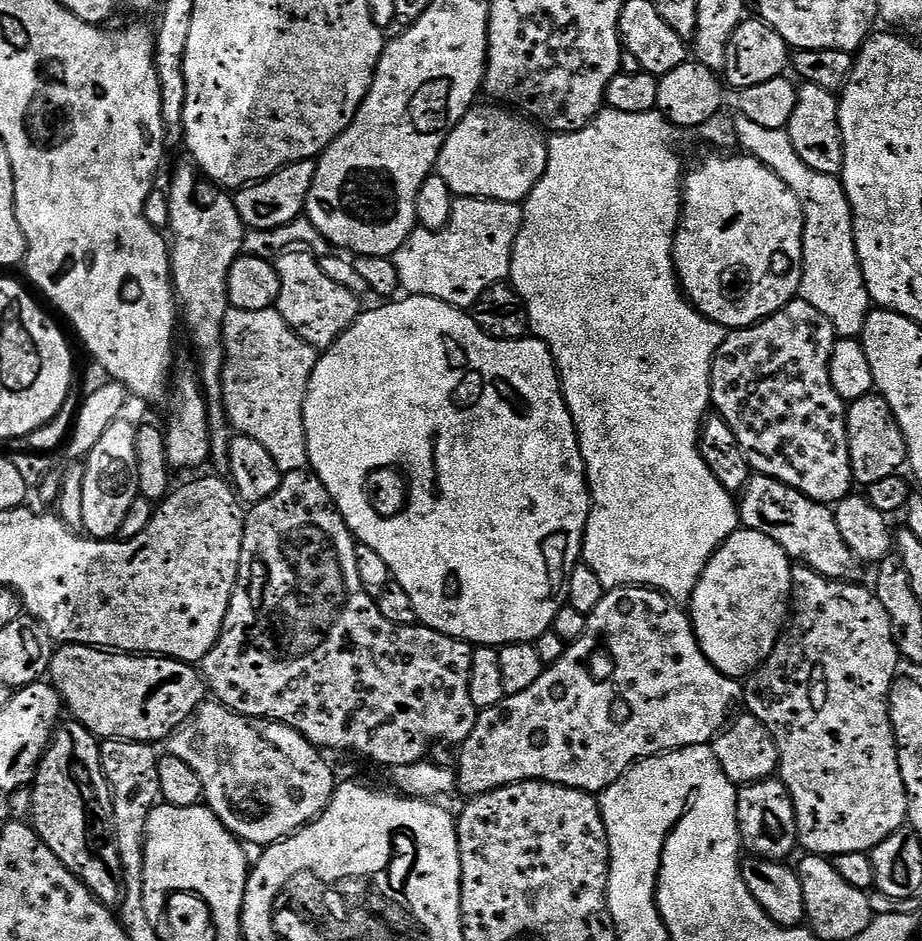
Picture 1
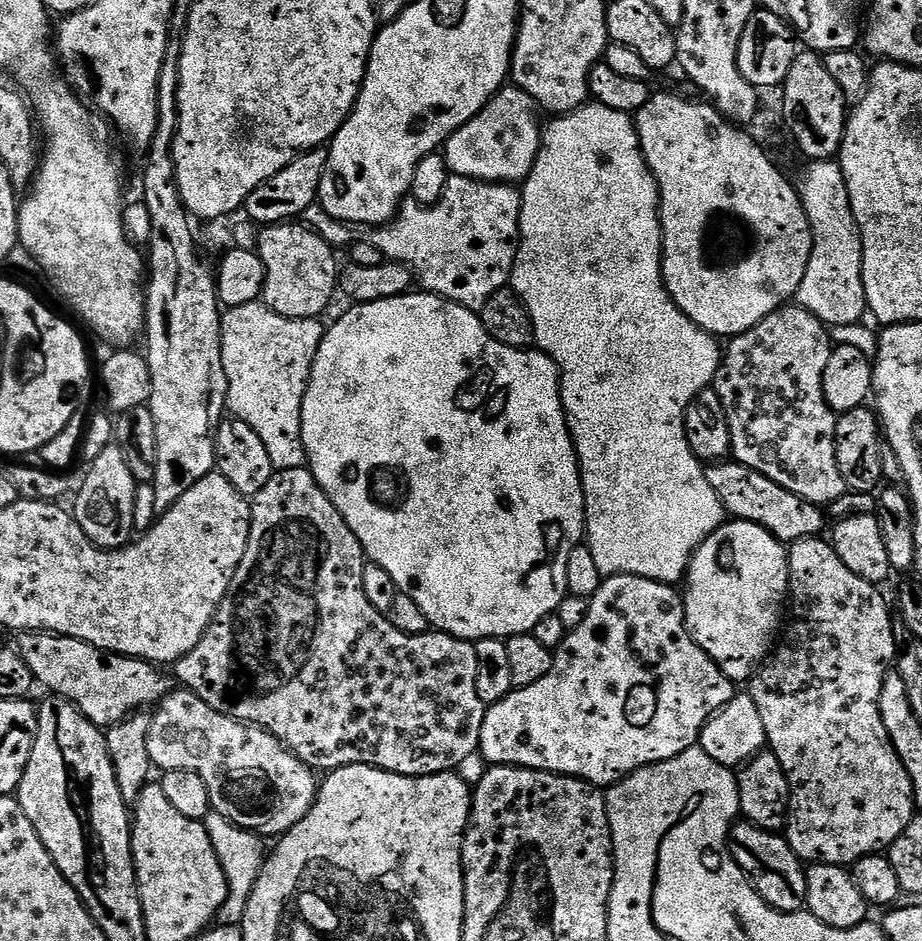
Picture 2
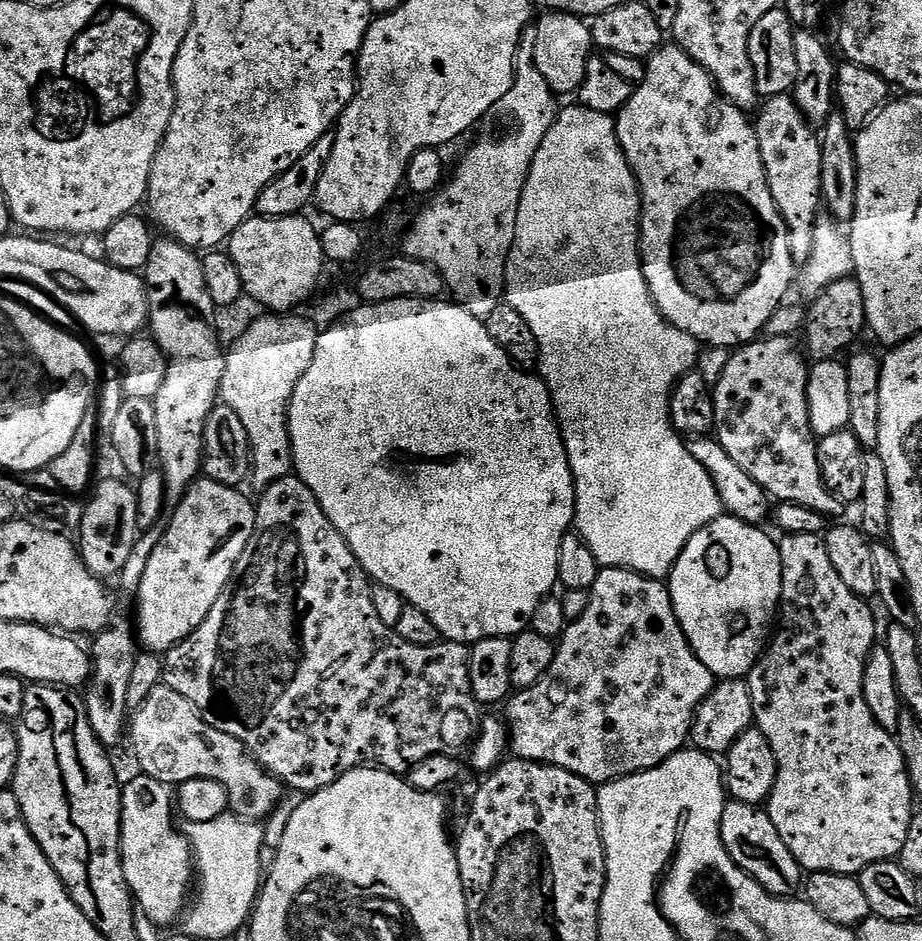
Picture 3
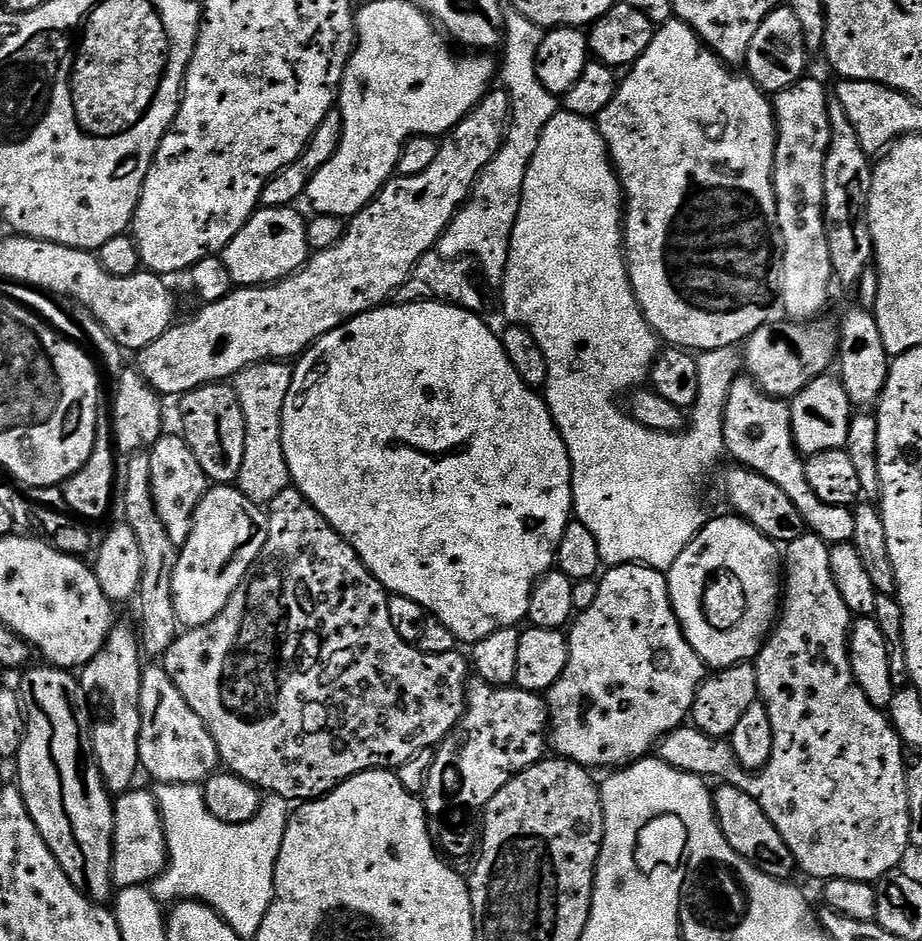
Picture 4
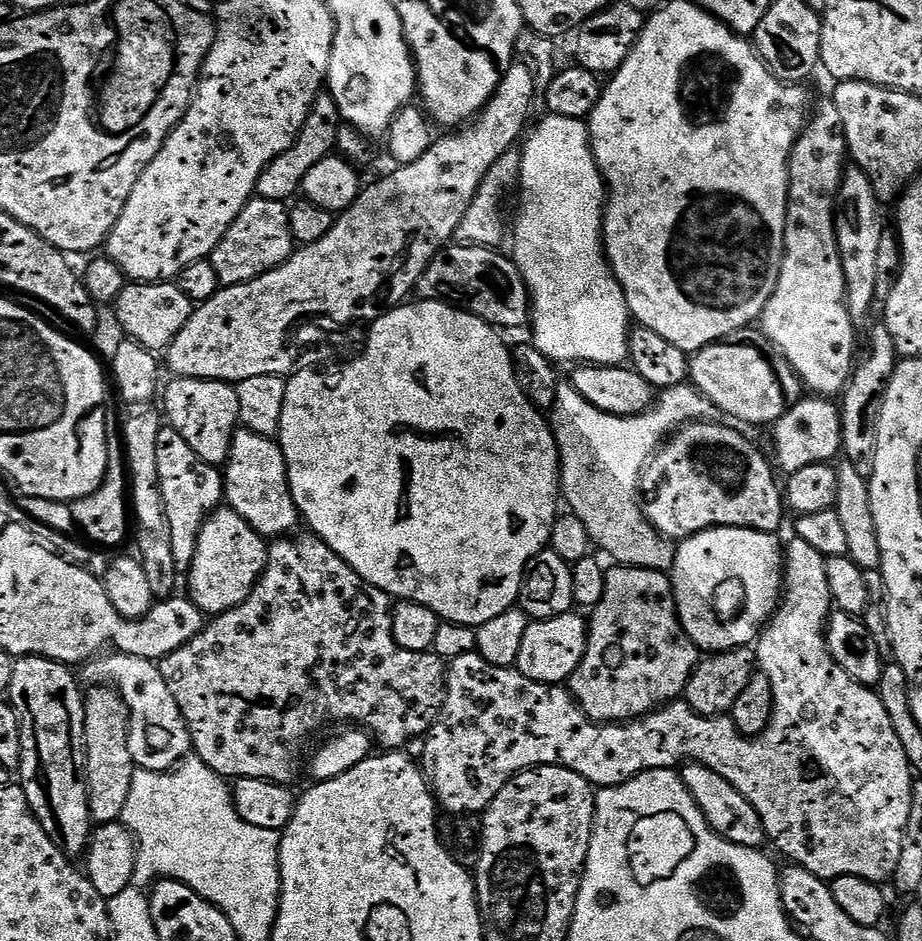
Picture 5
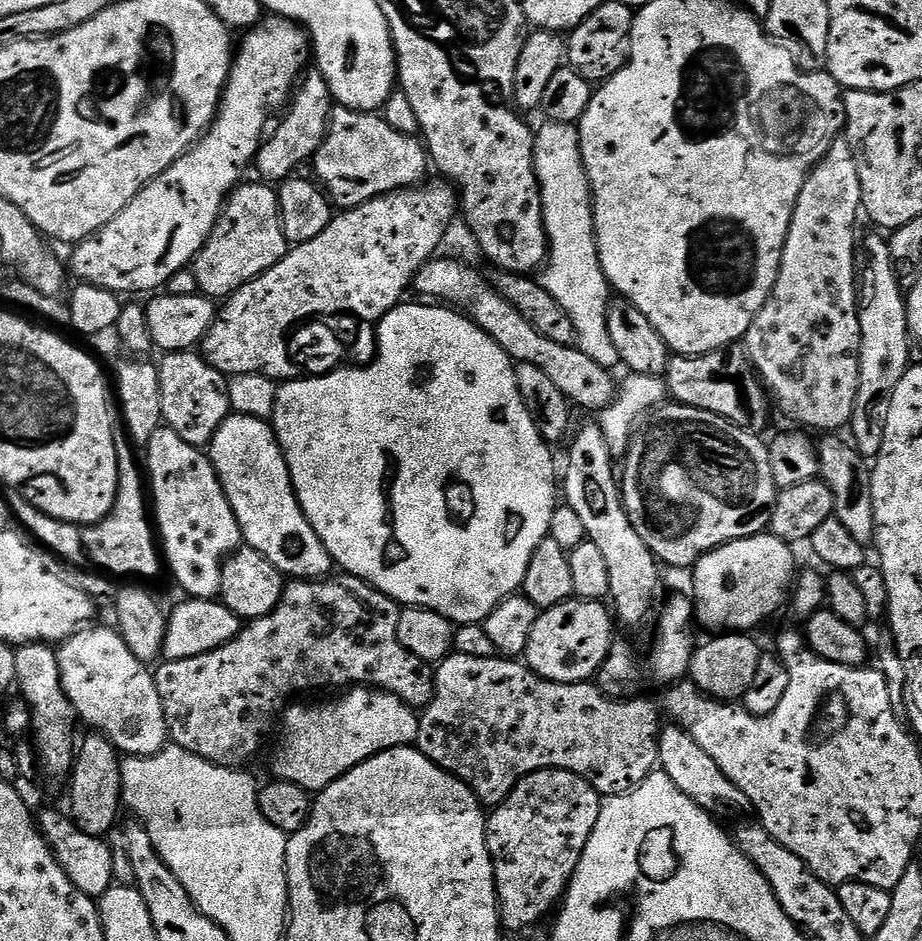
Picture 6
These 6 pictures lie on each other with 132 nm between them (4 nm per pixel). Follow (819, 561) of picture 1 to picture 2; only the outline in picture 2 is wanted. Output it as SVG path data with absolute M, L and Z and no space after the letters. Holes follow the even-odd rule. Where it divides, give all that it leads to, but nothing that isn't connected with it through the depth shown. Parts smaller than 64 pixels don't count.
M712 462L706 468L710 487L722 502L729 517L761 524L768 533L781 542L801 540L823 533L825 513L821 505L812 504L802 497L787 492L778 482L735 462ZM821 512L821 513L820 513Z

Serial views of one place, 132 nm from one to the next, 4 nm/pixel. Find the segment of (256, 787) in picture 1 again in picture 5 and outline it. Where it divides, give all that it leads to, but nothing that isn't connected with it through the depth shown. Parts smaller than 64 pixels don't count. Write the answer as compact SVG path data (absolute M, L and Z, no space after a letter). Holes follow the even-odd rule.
M113 651L112 656L101 654L87 661L86 668L92 672L101 672L107 683L115 687L128 707L128 749L134 758L137 769L154 772L168 772L176 768L185 757L192 752L192 735L188 723L184 721L182 710L178 710L178 702L174 702L174 694L170 694L170 686L166 686L166 678L162 678L159 667L153 661L143 660L137 656L128 656L124 652Z

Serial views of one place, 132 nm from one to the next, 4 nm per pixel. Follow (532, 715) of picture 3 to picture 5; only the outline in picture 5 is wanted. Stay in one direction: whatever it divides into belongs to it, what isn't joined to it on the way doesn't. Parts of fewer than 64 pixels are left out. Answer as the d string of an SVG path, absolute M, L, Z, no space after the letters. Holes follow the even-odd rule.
M612 566L607 574L606 594L602 594L602 602L591 609L586 654L578 670L574 670L570 691L590 719L598 724L618 724L637 720L639 716L647 716L666 704L679 701L697 666L698 649L680 624L672 581L665 573L655 572L653 568Z

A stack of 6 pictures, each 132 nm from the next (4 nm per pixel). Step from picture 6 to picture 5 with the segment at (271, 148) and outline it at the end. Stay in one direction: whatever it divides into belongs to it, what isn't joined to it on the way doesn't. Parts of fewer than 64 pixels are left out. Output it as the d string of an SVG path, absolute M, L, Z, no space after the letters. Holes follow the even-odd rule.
M330 94L317 96L312 112L306 118L294 146L290 146L290 150L286 150L286 154L274 158L274 162L270 162L270 166L266 166L266 170L262 170L256 183L255 195L261 200L291 201L293 199L291 196L295 192L297 195L303 189L306 174L310 174L310 170L314 170L314 166L318 166L318 162L322 162L337 151L336 143L340 137L341 127L338 102L334 102L334 98Z

